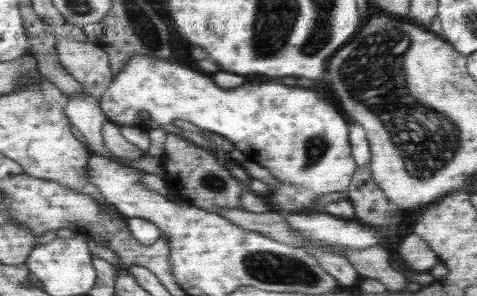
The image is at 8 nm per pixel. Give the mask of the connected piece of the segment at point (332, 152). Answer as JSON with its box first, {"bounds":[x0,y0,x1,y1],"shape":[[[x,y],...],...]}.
{"bounds":[99,54,358,214],"shape":[[[135,54],[129,58],[127,66],[112,78],[111,84],[101,94],[99,106],[107,121],[118,126],[135,126],[142,122],[139,113],[143,112],[147,115],[147,126],[150,129],[161,129],[166,124],[172,124],[175,119],[181,119],[193,123],[201,130],[221,134],[233,143],[234,148],[244,152],[247,160],[267,168],[271,176],[281,182],[278,192],[272,193],[278,196],[282,204],[271,204],[270,210],[279,214],[316,212],[317,208],[313,206],[315,198],[345,191],[358,168],[352,155],[347,118],[335,106],[321,100],[313,90],[307,88],[289,88],[277,82],[265,82],[247,84],[233,90],[224,89],[213,84],[207,74],[191,70],[183,64]]]}

